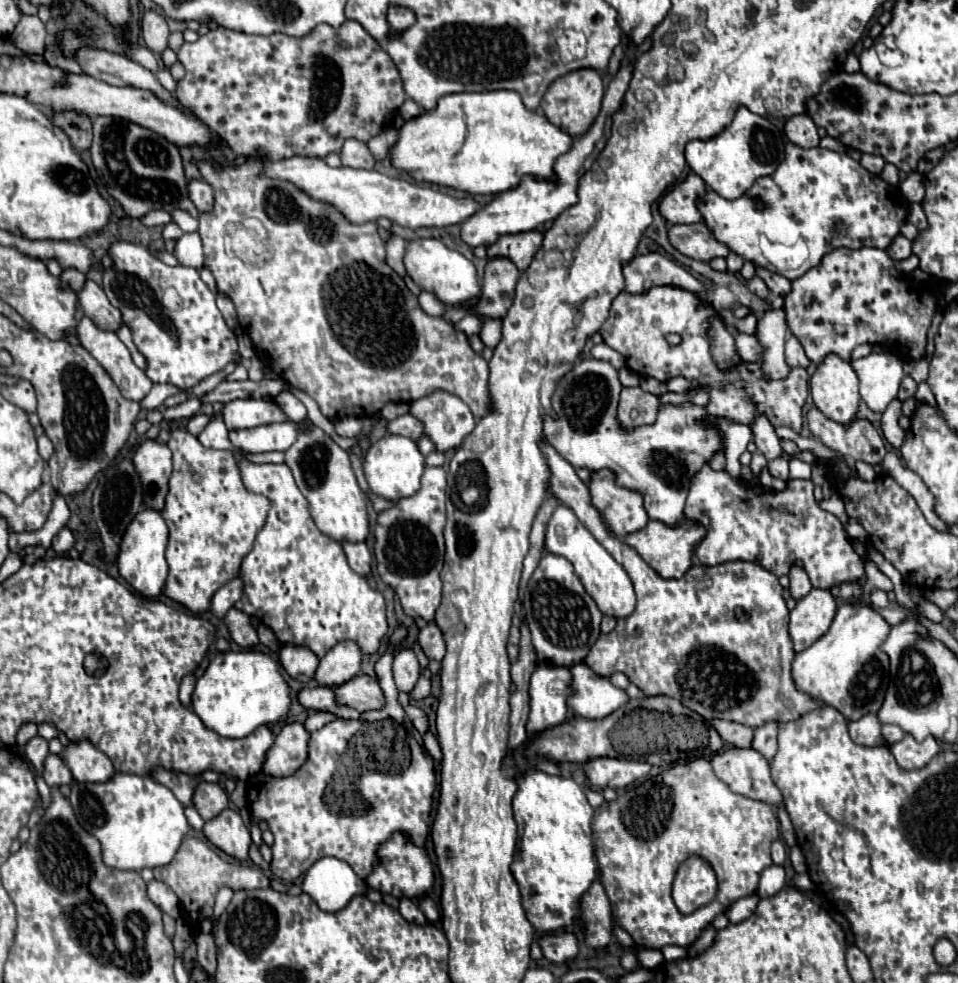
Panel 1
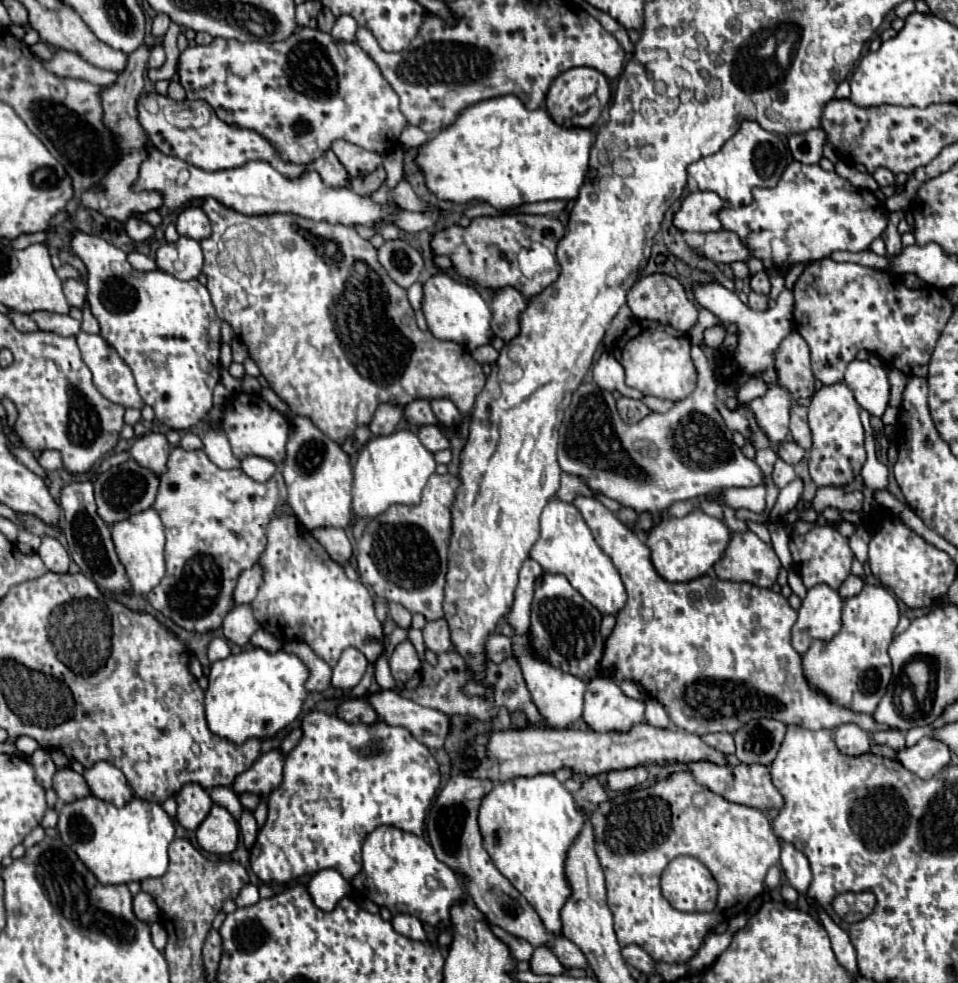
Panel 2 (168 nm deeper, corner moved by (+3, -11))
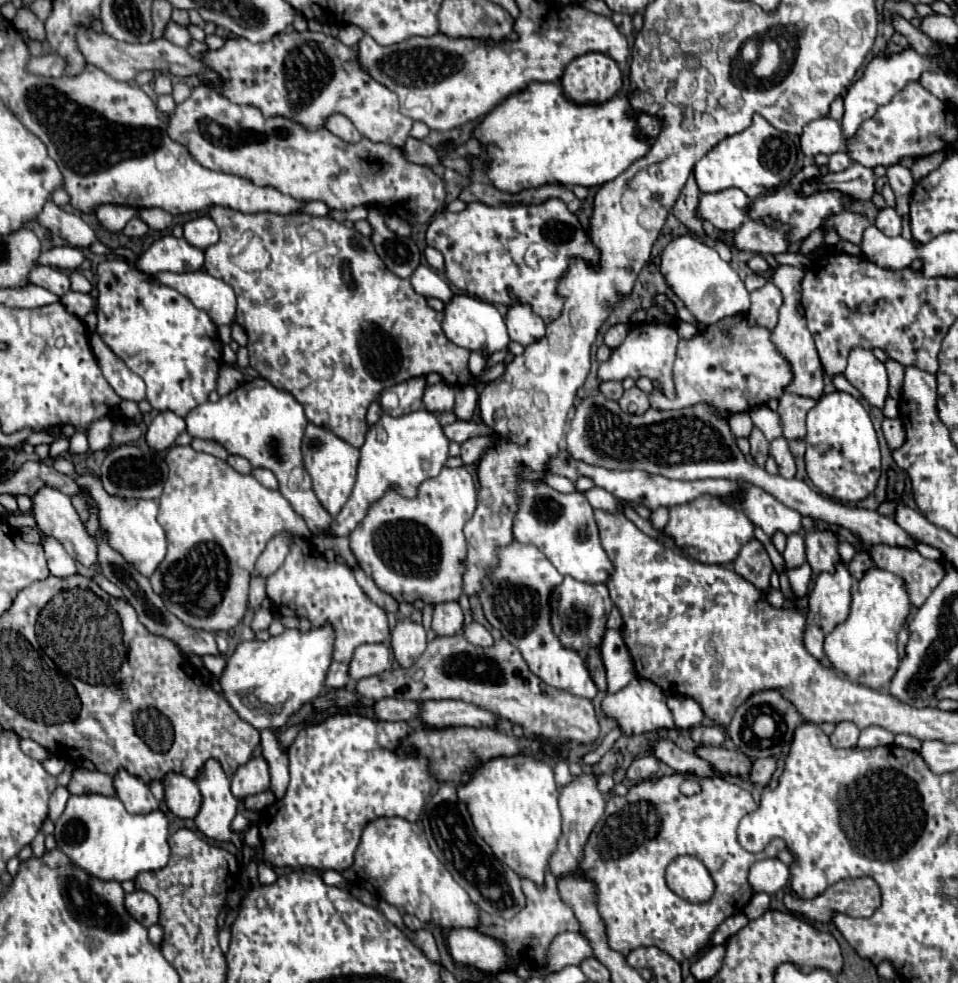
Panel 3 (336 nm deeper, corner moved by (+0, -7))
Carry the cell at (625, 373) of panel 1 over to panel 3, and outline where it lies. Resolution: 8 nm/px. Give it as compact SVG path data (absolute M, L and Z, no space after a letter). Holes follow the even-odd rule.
M619 381L602 382L599 384L599 390L605 395L605 397L615 401L618 401L624 393L622 383Z

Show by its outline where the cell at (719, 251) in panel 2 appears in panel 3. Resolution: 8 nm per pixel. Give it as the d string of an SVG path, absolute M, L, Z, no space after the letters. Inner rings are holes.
M745 221L737 231L733 231L733 247L739 251L753 251L761 255L785 253L787 229L773 229L761 221Z

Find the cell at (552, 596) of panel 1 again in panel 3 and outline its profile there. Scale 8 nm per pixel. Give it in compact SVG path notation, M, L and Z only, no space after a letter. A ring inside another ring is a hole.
M565 577L563 583L551 591L551 629L565 647L579 653L599 691L607 689L605 667L601 661L599 647L605 635L605 621L611 607L613 603L609 599L609 591L605 585L589 585L589 583L575 581L573 577Z

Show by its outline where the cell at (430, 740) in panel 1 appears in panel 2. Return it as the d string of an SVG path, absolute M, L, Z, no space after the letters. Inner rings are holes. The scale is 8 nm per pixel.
M382 691L370 695L378 717L388 725L406 727L422 745L430 749L442 749L450 735L450 717L438 709L422 707L410 699L400 697L396 691Z

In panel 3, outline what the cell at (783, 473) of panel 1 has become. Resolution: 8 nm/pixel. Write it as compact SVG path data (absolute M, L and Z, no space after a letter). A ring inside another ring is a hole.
M779 437L777 441L771 443L771 455L777 461L779 475L783 475L785 479L795 477L795 461L793 461L793 455L789 453L789 449L787 449L787 439L785 437Z

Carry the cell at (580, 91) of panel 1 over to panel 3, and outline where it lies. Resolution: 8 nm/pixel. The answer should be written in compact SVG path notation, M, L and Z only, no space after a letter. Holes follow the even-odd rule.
M587 53L573 59L561 77L565 97L577 105L605 103L621 85L623 81L617 63L603 53Z

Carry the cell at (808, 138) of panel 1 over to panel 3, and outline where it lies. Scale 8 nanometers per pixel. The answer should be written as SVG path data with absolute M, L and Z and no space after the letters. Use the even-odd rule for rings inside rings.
M823 117L805 125L801 135L801 151L805 157L815 157L819 153L831 155L843 149L843 135L839 121Z

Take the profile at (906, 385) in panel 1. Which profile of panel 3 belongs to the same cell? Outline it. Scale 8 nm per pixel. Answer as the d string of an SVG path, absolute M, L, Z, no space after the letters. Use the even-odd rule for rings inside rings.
M887 359L885 363L887 367L887 373L889 373L889 395L893 399L899 399L901 395L901 389L903 389L903 373L905 373L905 367L893 359Z

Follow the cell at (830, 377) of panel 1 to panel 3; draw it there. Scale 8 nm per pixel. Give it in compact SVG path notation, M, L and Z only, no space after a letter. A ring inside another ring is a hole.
M845 391L823 395L807 413L807 475L823 495L841 501L865 499L881 475L881 455L873 423L863 405Z

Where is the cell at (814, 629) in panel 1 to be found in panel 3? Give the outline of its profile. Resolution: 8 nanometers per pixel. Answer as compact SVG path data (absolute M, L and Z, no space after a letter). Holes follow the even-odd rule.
M841 563L837 565L835 573L821 573L815 583L813 589L809 593L809 605L807 605L807 623L805 623L805 635L803 635L803 643L805 649L817 657L823 659L823 639L827 633L831 633L839 623L843 623L849 615L849 605L851 605L851 585L853 585L853 577L847 571L847 565Z

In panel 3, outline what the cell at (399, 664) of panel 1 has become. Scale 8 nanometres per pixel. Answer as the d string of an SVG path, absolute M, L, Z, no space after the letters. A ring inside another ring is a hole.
M401 619L391 633L391 649L401 667L413 667L427 647L425 629L419 623Z

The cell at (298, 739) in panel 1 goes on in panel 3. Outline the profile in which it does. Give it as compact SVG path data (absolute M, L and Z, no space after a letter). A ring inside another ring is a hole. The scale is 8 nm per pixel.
M251 757L245 765L241 765L231 779L231 793L237 799L245 799L249 795L261 793L269 789L269 765L263 757Z

